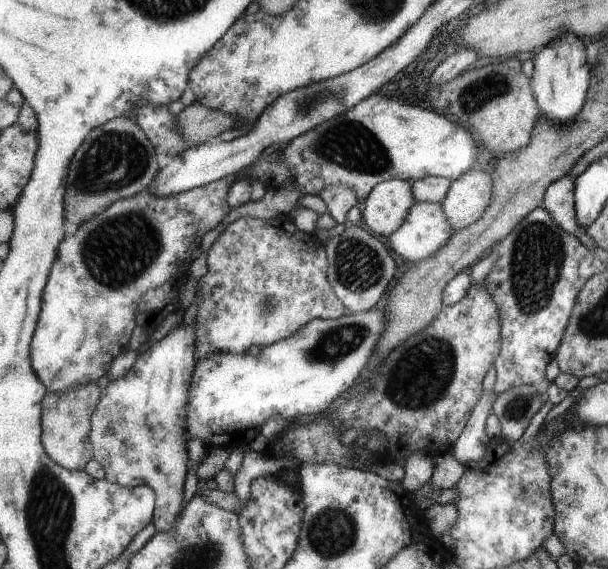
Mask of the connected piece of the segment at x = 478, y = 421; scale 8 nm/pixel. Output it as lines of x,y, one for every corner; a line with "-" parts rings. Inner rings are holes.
485,394
471,415
470,422
459,440
455,443
453,453
464,465
479,463
486,455
492,437
488,433
488,418
494,406
493,396

